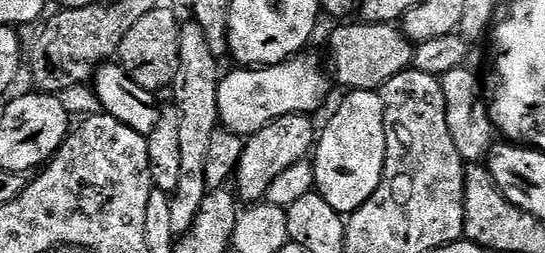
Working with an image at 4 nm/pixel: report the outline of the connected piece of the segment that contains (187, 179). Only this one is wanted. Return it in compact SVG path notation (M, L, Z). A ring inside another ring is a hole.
M188 19L180 26L180 66L176 78L172 80L170 94L176 102L174 108L180 114L180 147L182 150L182 171L178 178L178 187L171 194L170 227L173 234L188 233L202 207L202 199L209 191L206 183L206 154L210 151L210 135L220 125L218 111L218 87L222 76L221 58L210 51L210 43L204 34L204 28Z

